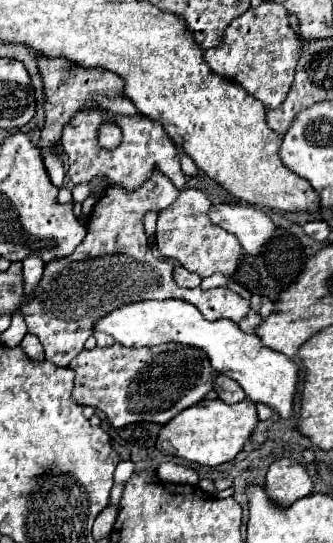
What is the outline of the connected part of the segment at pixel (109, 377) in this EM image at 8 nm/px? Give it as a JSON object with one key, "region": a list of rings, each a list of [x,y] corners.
{"region":[[[168,342],[158,348],[126,348],[120,344],[108,346],[108,348],[92,348],[92,350],[82,350],[74,362],[70,364],[76,372],[74,380],[74,392],[72,398],[84,406],[94,406],[102,410],[110,424],[120,428],[132,422],[156,422],[156,424],[168,424],[176,414],[182,410],[198,404],[200,400],[206,398],[206,394],[214,388],[216,382],[216,372],[210,366],[210,360],[206,352],[194,346],[182,346],[176,342]]]}

